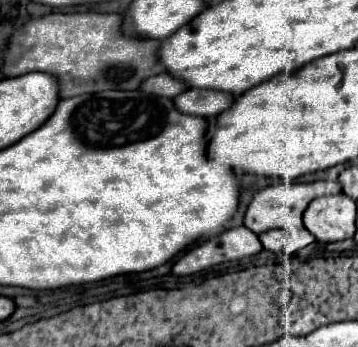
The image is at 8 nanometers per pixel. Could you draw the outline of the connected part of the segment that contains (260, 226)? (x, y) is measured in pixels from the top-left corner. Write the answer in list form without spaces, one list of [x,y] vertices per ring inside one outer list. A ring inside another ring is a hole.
[[[314,181],[314,183],[278,183],[272,187],[262,189],[260,193],[256,193],[256,197],[252,199],[246,217],[244,217],[244,225],[254,231],[256,235],[270,231],[270,229],[294,229],[294,227],[302,227],[302,213],[308,207],[308,203],[316,197],[322,195],[336,195],[340,193],[342,187],[336,181]]]

